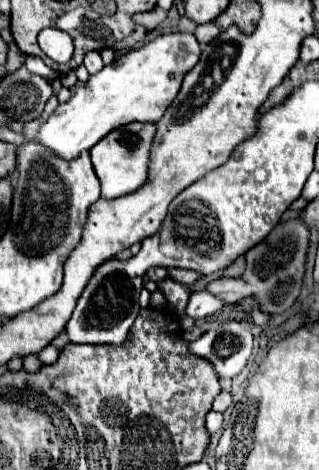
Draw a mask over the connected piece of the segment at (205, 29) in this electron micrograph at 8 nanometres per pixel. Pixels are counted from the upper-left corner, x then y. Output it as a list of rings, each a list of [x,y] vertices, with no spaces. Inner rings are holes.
[[[209,22],[209,24],[201,24],[201,26],[197,26],[197,30],[195,30],[195,38],[199,40],[199,44],[207,44],[207,42],[211,42],[213,38],[217,38],[219,32],[221,32],[221,30],[219,30],[213,22]]]

